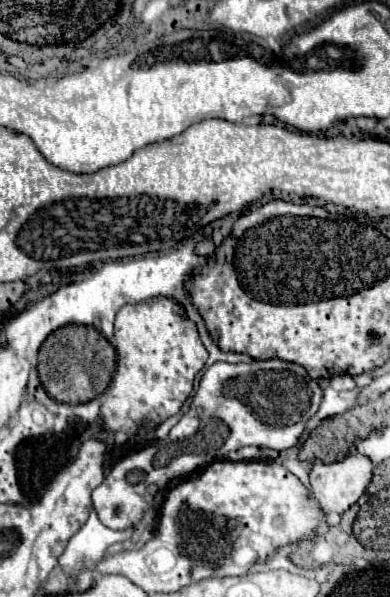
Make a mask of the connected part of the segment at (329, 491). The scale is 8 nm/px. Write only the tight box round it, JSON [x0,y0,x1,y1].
[309,454,373,514]

